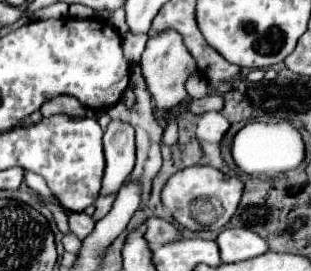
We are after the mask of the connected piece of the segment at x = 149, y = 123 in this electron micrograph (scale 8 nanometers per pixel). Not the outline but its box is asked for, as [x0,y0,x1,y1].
[108,64,162,202]

